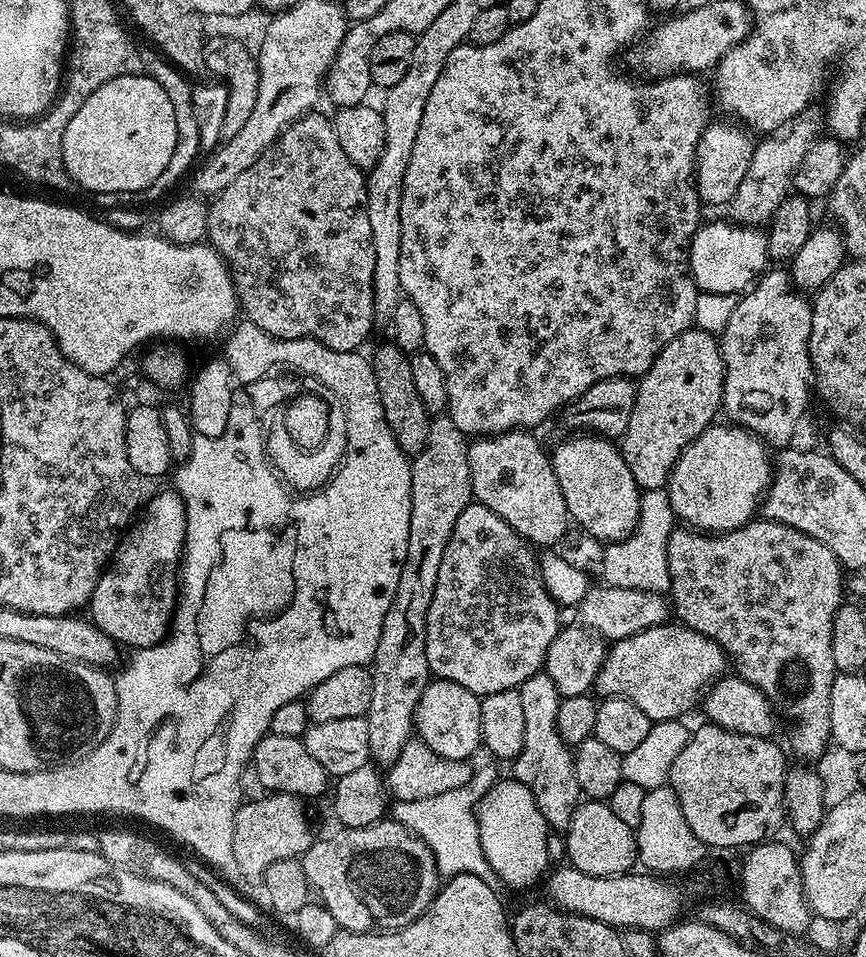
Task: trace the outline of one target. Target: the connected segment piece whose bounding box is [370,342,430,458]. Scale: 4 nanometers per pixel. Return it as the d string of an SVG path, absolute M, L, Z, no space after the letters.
M385 342L370 352L370 363L374 370L374 378L378 386L378 398L382 402L382 410L398 446L410 458L422 451L430 434L430 414L422 406L418 398L418 390L414 386L414 377L410 371L410 356L391 342Z

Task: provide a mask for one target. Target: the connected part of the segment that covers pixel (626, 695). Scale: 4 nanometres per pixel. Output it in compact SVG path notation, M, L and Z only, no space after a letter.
M665 622L642 630L630 638L615 641L607 649L604 666L596 677L594 688L597 693L601 692L601 697L621 696L623 700L634 702L634 706L638 706L638 710L642 710L642 714L649 716L653 722L679 720L687 717L687 712L695 704L697 707L701 703L704 693L725 675L729 664L723 650L708 637L685 628L679 622Z

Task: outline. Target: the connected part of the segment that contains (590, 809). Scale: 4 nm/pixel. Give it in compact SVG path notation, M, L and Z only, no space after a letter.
M585 799L576 805L576 813L569 822L568 860L573 868L595 876L618 876L629 871L631 864L637 863L636 833L633 828L626 826L610 810L608 803L602 800Z

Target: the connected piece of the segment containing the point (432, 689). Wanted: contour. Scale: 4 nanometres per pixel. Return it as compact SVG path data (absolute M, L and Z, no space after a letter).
M433 679L426 686L416 707L414 721L419 739L442 756L450 760L468 760L481 747L480 738L480 701L470 690L449 680Z

